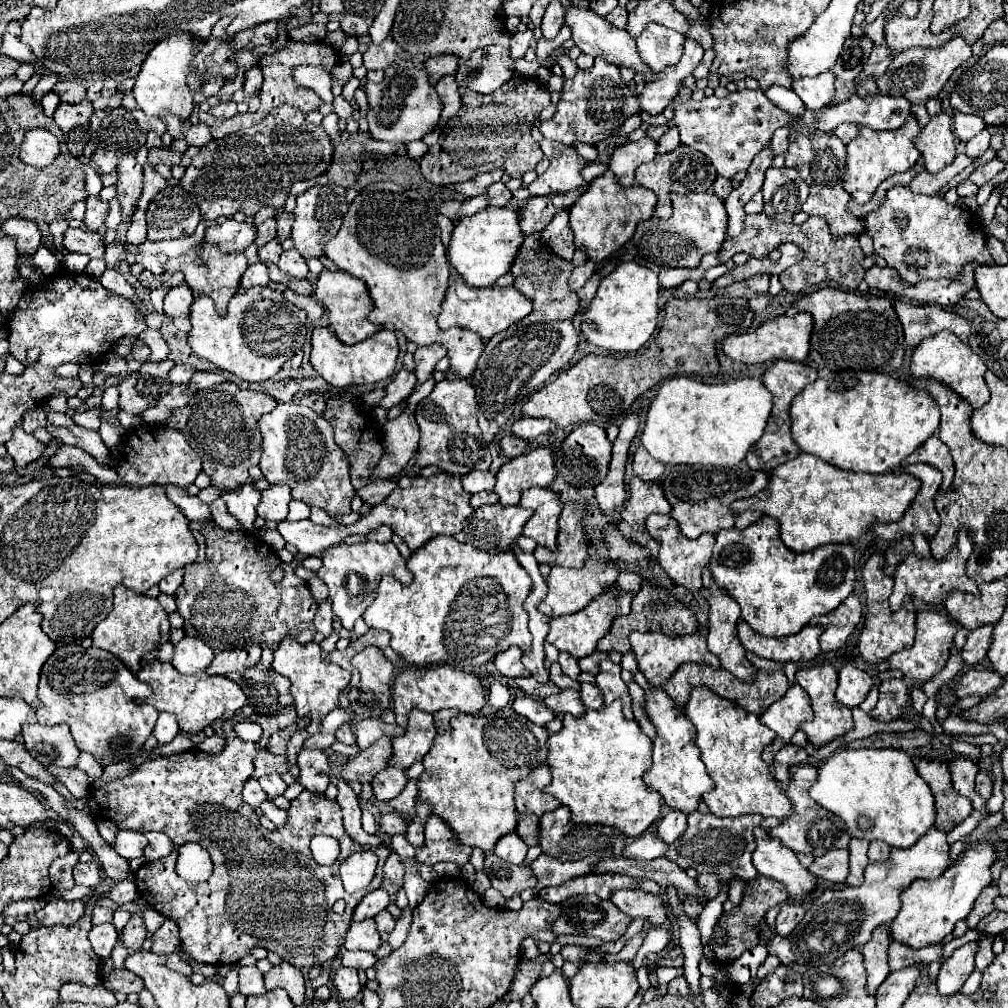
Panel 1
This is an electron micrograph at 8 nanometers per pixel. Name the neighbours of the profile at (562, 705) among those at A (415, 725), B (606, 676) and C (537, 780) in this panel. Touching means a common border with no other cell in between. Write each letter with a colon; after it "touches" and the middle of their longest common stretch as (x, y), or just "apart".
A: apart
B: apart
C: apart

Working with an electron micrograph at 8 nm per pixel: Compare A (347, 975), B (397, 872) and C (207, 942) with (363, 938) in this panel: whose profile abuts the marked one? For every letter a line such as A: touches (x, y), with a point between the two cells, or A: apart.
A: apart
B: apart
C: touches (345, 935)

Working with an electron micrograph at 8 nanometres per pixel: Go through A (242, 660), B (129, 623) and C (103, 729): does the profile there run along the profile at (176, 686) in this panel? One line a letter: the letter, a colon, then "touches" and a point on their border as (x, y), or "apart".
A: touches (215, 674)
B: touches (144, 663)
C: touches (148, 695)

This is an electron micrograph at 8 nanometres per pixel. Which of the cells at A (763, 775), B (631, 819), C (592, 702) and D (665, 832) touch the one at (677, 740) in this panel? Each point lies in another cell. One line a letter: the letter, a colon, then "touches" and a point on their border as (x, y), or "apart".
A: touches (700, 754)
B: touches (644, 775)
C: apart
D: touches (679, 810)

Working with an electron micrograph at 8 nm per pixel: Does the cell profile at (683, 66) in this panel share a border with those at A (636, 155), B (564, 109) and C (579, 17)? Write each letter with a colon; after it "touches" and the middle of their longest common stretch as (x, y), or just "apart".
A: apart
B: touches (638, 103)
C: touches (654, 79)

